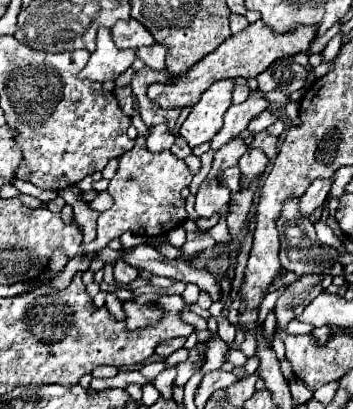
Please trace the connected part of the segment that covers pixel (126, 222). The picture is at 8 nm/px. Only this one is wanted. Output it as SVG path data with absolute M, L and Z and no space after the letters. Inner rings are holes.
M137 136L135 140L135 148L125 152L119 158L119 170L117 174L109 180L109 188L107 192L113 196L115 204L105 210L99 220L97 220L97 240L93 240L91 244L83 244L79 254L65 266L65 270L61 274L57 274L51 284L55 288L65 288L75 272L85 272L89 268L89 258L85 260L81 254L89 254L93 256L95 252L99 252L101 248L105 248L113 238L119 238L123 232L131 232L137 236L161 236L167 234L169 230L173 230L175 226L183 224L187 220L187 212L185 212L185 200L181 198L181 190L187 188L193 180L193 174L189 172L187 164L183 160L179 160L173 152L161 152L161 154L153 154L145 148L145 136Z

